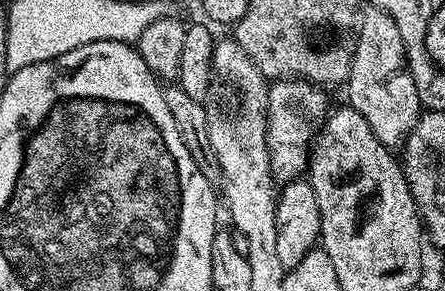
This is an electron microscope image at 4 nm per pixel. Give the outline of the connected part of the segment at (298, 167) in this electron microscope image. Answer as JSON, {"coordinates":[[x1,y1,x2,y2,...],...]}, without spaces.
{"coordinates":[[298,78,274,81,267,89,267,149,271,175,276,181,300,179,309,168,309,145,314,141,321,122,329,115,327,96,322,87]]}

